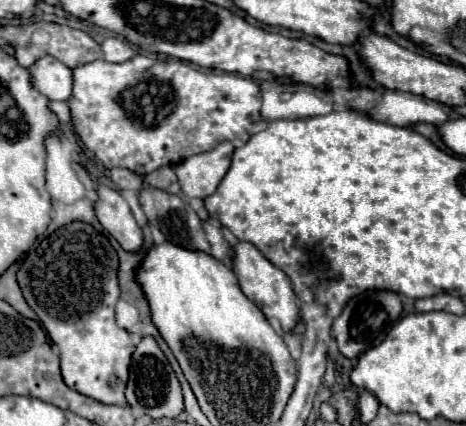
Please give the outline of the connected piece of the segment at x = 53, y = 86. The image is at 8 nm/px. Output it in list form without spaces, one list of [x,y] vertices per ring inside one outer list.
[[[42,56],[28,68],[28,72],[34,88],[48,100],[68,100],[72,92],[72,72],[68,66],[52,56]]]

